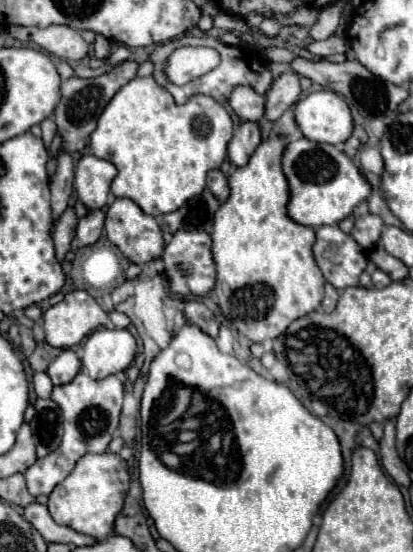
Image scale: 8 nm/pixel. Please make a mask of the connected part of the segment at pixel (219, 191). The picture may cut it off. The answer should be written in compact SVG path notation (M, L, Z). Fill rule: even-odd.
M213 170L213 172L209 172L209 176L207 176L207 186L209 186L209 190L213 192L213 196L215 196L219 202L225 202L225 200L229 198L227 178L223 176L221 170Z

